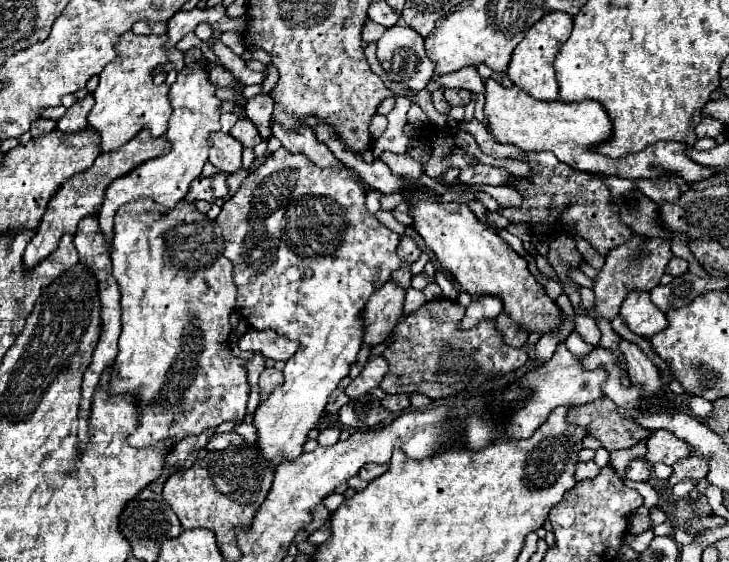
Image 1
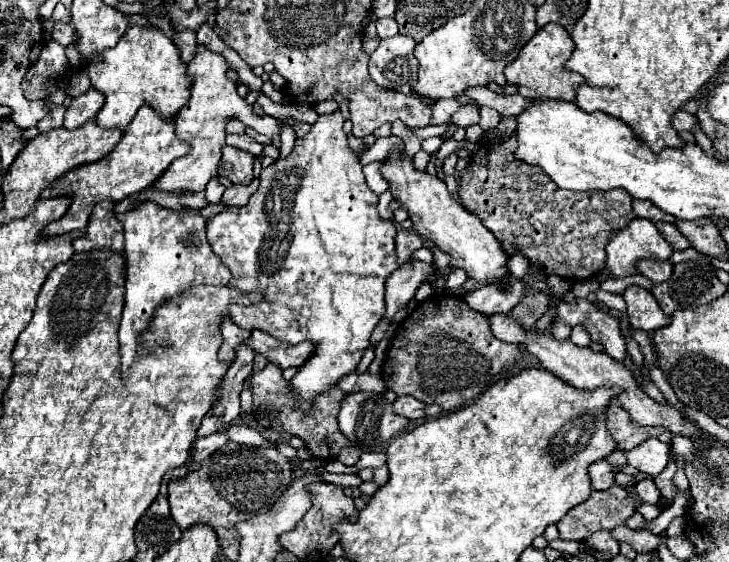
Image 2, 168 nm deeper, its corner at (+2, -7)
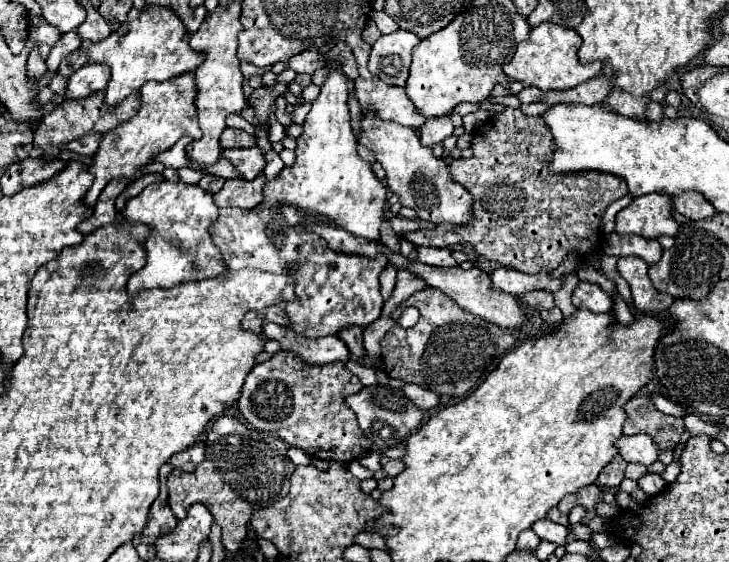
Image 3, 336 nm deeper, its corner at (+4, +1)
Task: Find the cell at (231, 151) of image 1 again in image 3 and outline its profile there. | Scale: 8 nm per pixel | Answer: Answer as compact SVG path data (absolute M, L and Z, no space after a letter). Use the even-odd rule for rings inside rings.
M258 147L224 149L222 151L222 157L226 157L246 181L252 181L258 175L262 175L264 173L264 167L266 167L264 153Z

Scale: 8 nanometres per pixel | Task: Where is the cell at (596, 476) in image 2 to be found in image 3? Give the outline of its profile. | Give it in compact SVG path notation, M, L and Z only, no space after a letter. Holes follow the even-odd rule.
M616 455L604 469L602 473L598 475L598 485L600 487L618 487L624 479L624 469L626 469L626 463L620 455Z

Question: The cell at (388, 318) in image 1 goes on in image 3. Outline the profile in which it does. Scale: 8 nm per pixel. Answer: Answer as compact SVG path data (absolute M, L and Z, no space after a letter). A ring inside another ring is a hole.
M418 247L418 261L434 267L456 267L458 263L452 257L452 249L440 247Z

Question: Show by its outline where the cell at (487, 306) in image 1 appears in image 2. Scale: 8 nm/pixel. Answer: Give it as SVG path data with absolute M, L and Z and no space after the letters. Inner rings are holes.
M512 281L512 291L502 291L500 287L494 285L484 285L480 289L470 291L464 301L478 313L484 315L498 315L498 313L508 313L524 293L524 285L520 281Z

